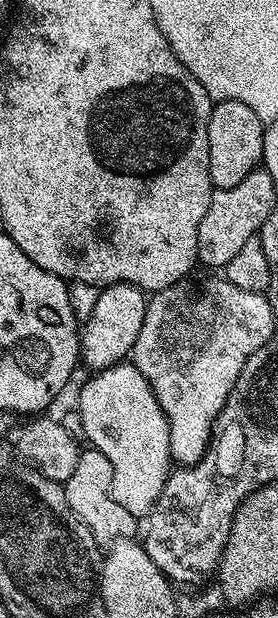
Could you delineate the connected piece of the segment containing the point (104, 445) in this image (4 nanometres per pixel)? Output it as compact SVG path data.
M125 361L115 363L104 371L97 371L84 383L80 391L80 427L89 439L91 446L110 461L114 469L112 492L122 505L136 520L143 520L154 509L162 489L166 485L170 472L174 467L172 450L170 449L170 425L162 405L158 405L158 397L154 397L154 389L142 377L142 373L133 363Z

